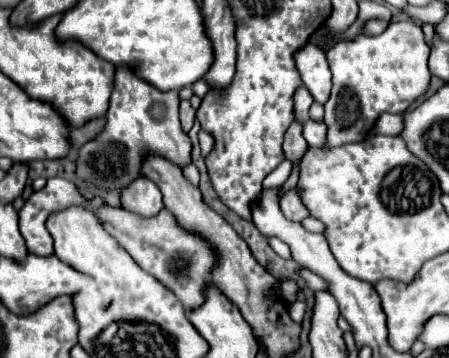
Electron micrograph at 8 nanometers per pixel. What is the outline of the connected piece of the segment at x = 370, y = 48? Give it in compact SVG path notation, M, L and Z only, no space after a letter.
M410 18L390 22L380 36L362 34L352 42L338 42L328 48L326 58L334 86L330 100L324 104L324 124L328 126L324 148L364 140L382 112L404 114L430 88L428 54L430 48L424 42L420 24Z

